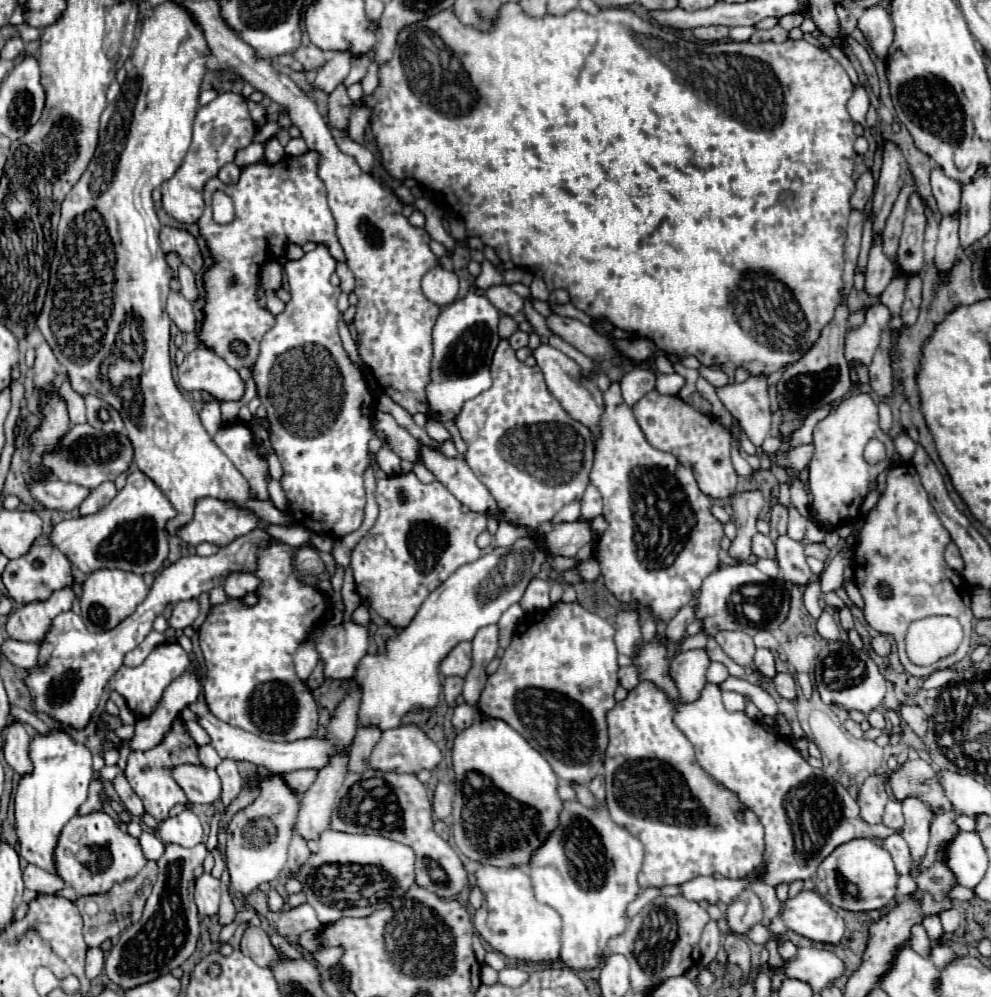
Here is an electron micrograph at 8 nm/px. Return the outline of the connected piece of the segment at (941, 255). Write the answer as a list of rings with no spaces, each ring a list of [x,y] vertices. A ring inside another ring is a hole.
[[[958,213],[942,217],[942,221],[940,221],[940,235],[938,235],[938,247],[936,247],[934,261],[942,271],[950,269],[958,255],[958,247],[960,247],[958,227],[960,227]]]

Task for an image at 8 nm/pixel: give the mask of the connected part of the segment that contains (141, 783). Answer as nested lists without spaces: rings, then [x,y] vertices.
[[[176,719],[172,723],[172,729],[166,733],[164,741],[158,747],[150,749],[150,751],[144,751],[144,753],[142,751],[132,751],[130,753],[128,767],[126,767],[124,775],[126,775],[128,783],[132,785],[134,793],[142,799],[146,813],[150,813],[158,823],[162,823],[168,817],[170,809],[176,803],[186,803],[186,797],[182,793],[182,789],[176,785],[176,781],[170,777],[168,767],[178,765],[178,763],[186,763],[186,761],[196,763],[196,759],[198,759],[198,751],[196,749],[198,749],[198,745],[186,733],[184,723],[180,719]]]

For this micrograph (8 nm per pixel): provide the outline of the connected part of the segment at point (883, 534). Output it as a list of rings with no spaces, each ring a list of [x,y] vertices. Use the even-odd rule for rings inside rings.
[[[900,463],[902,467],[894,467],[888,471],[886,491],[880,495],[876,507],[868,511],[864,527],[858,535],[858,543],[852,557],[854,581],[864,597],[866,609],[864,617],[878,633],[888,633],[894,637],[898,645],[898,655],[908,673],[914,677],[928,677],[934,671],[950,669],[960,663],[970,651],[972,637],[972,611],[970,611],[970,591],[956,571],[944,565],[944,547],[950,543],[950,533],[942,527],[936,517],[928,493],[920,483],[920,477],[912,463]],[[886,583],[892,589],[890,599],[880,599],[878,585]],[[932,615],[950,615],[956,617],[964,627],[964,643],[958,653],[928,665],[918,667],[910,663],[904,651],[904,635],[912,621],[932,617]]]

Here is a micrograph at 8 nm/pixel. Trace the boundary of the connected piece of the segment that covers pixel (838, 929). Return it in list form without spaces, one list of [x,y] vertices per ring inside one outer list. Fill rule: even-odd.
[[[800,891],[782,903],[782,921],[786,929],[804,935],[816,943],[840,945],[844,935],[842,917],[816,891]]]

